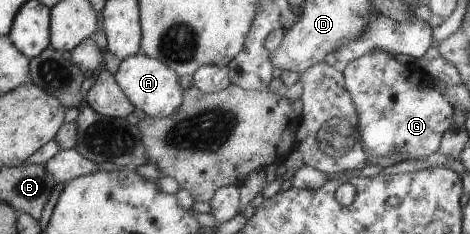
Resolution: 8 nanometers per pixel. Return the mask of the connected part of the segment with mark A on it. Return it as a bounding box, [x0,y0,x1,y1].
[115,52,185,118]

